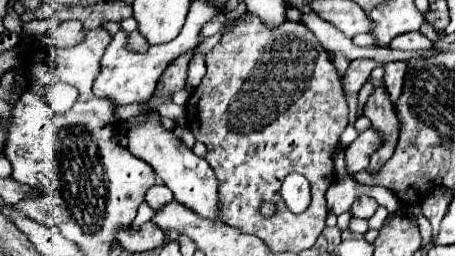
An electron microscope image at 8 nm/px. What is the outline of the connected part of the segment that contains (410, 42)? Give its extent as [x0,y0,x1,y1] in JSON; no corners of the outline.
[390,32,434,50]

